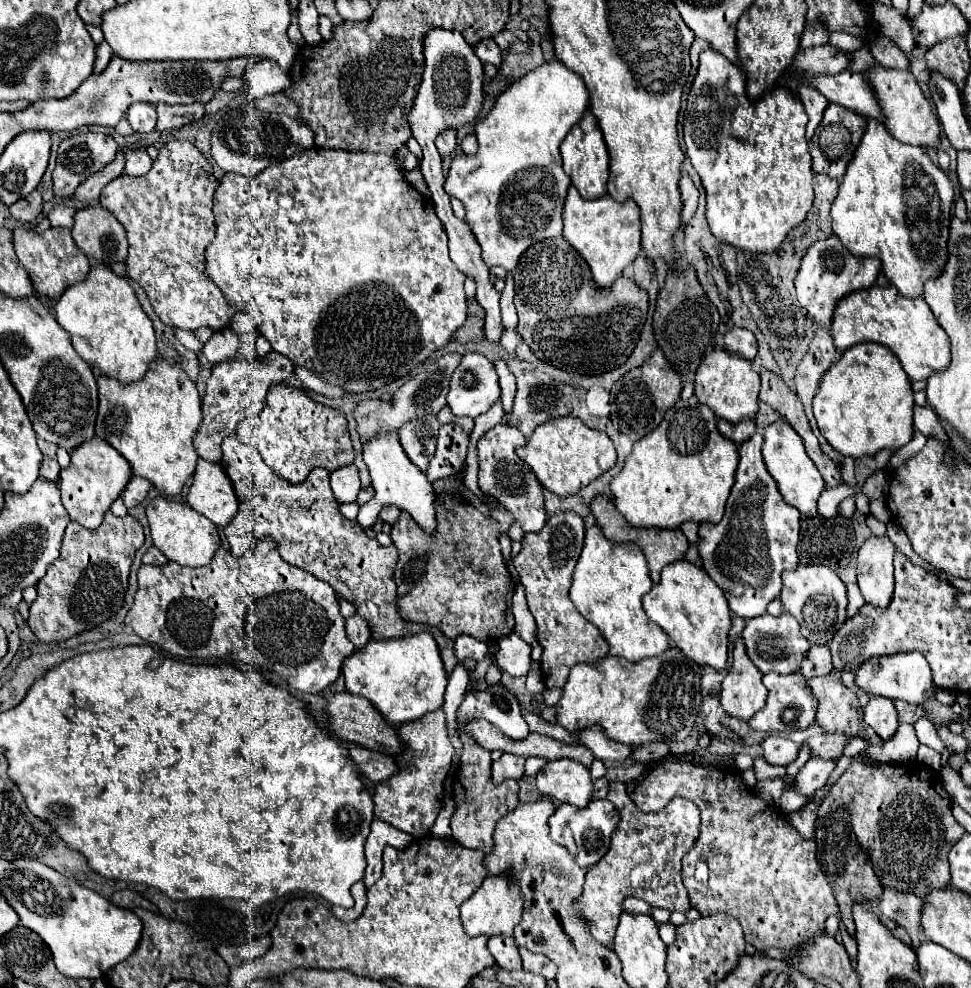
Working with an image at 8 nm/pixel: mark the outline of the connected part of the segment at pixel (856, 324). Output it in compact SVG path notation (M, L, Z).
M891 284L885 288L871 286L843 298L833 314L831 336L839 350L847 350L861 342L877 342L887 346L899 358L909 380L927 380L931 374L947 370L951 362L949 338L929 312L925 300L899 296L897 288Z

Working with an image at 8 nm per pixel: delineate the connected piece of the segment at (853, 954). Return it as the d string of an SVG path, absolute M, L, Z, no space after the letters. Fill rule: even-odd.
M843 924L839 926L839 930L841 930L841 936L843 936L843 946L845 946L845 950L847 950L849 958L851 958L851 964L855 966L855 960L857 960L857 942L847 934L847 930L843 928Z

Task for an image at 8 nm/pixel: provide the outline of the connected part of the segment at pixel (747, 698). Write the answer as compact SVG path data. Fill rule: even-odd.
M737 638L733 648L731 670L721 682L723 710L733 718L749 722L755 716L755 712L759 712L765 706L767 700L767 688L763 686L761 678L763 674L745 654L743 640Z

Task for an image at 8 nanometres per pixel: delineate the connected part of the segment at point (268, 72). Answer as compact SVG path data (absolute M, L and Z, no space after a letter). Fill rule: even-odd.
M255 60L249 66L247 72L249 82L249 96L251 98L263 98L267 94L279 94L285 92L291 86L289 74L281 72L281 68L273 60Z

